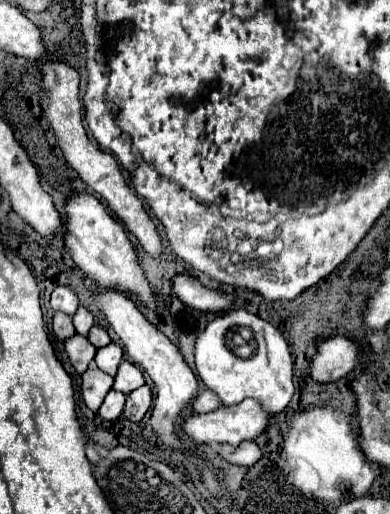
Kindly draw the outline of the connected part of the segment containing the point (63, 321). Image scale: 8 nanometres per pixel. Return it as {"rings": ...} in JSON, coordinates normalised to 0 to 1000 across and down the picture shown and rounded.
{"rings":[[[138,609],[138,625],[133,625],[133,640],[138,640],[138,652],[154,660],[154,663],[169,663],[179,660],[185,652],[195,652],[195,640],[185,632],[185,617],[179,613],[164,613],[164,609]]]}

